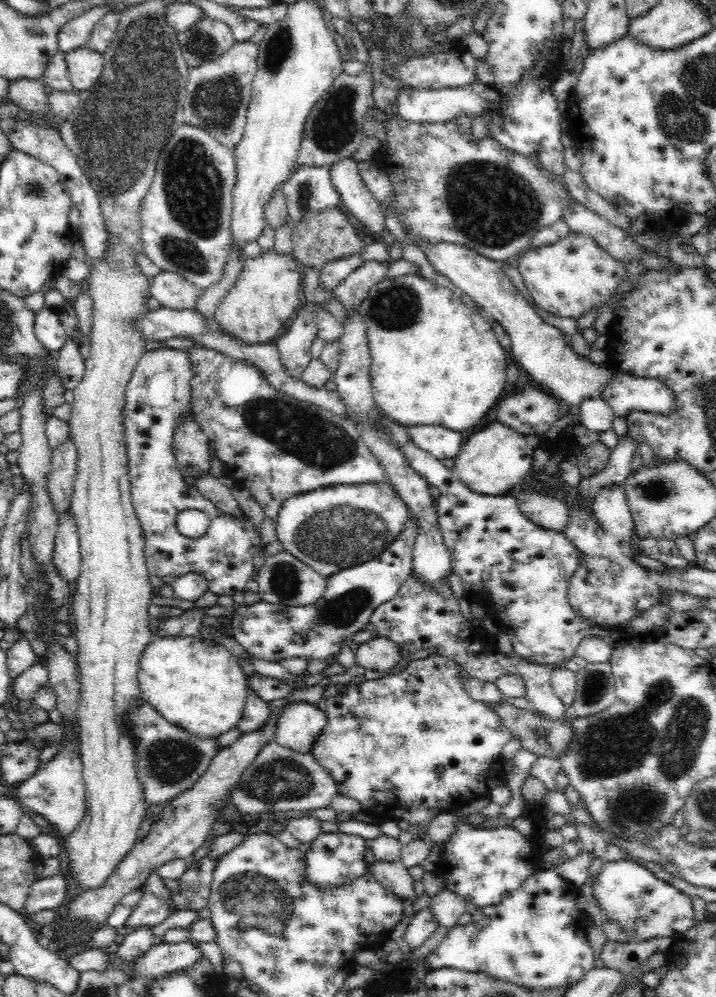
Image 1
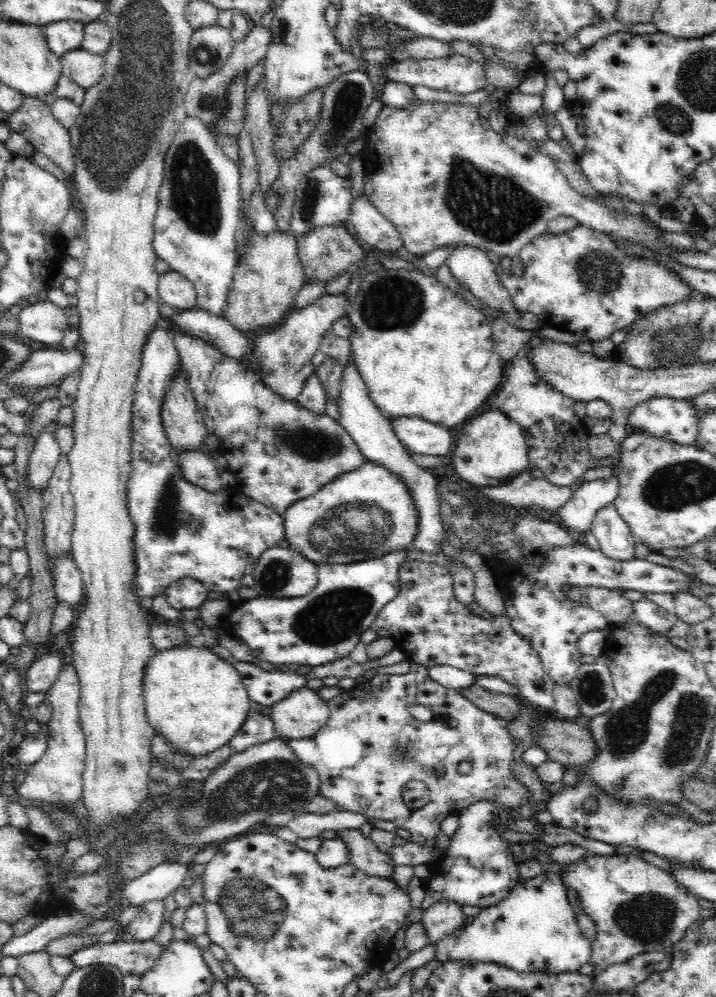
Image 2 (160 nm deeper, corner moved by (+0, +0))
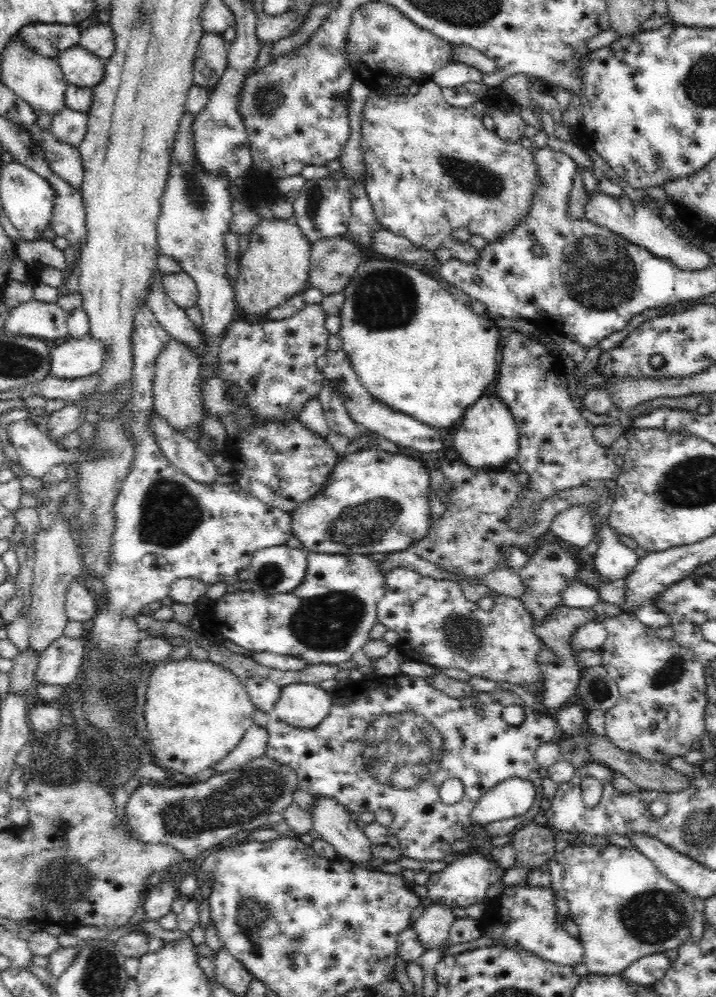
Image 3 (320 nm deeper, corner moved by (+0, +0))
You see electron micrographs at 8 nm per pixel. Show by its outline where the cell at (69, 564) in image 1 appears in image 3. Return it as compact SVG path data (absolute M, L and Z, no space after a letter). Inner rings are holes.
M72 581L68 587L65 600L65 611L68 620L88 622L97 615L98 608L99 604L92 591L86 589L77 581Z

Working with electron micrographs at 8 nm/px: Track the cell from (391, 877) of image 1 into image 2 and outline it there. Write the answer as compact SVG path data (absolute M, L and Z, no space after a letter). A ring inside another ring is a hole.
M367 829L334 830L335 837L342 839L348 849L348 862L368 876L391 878L394 863L386 853L380 852L368 837Z

